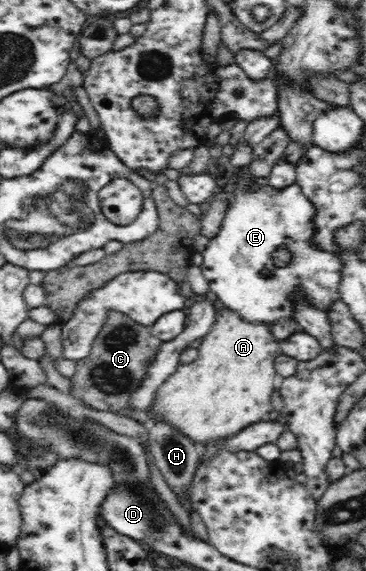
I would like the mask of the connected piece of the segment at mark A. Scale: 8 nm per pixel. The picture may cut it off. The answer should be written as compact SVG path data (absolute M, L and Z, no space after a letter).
M220 305L215 324L195 347L198 357L176 368L157 389L149 410L154 412L155 421L164 420L178 428L199 447L211 446L217 440L233 438L272 411L270 400L277 376L273 361L282 352L269 324L243 320Z

